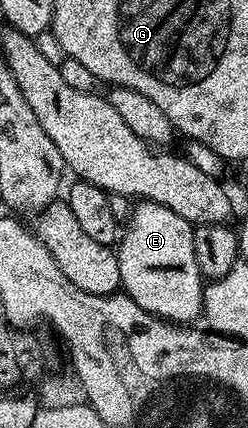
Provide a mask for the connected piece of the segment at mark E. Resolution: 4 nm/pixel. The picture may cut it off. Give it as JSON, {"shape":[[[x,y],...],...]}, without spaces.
{"shape":[[[140,201],[131,214],[131,230],[124,229],[117,243],[119,280],[122,293],[132,298],[147,314],[168,324],[191,322],[204,313],[205,279],[197,264],[196,227],[164,206]]]}

